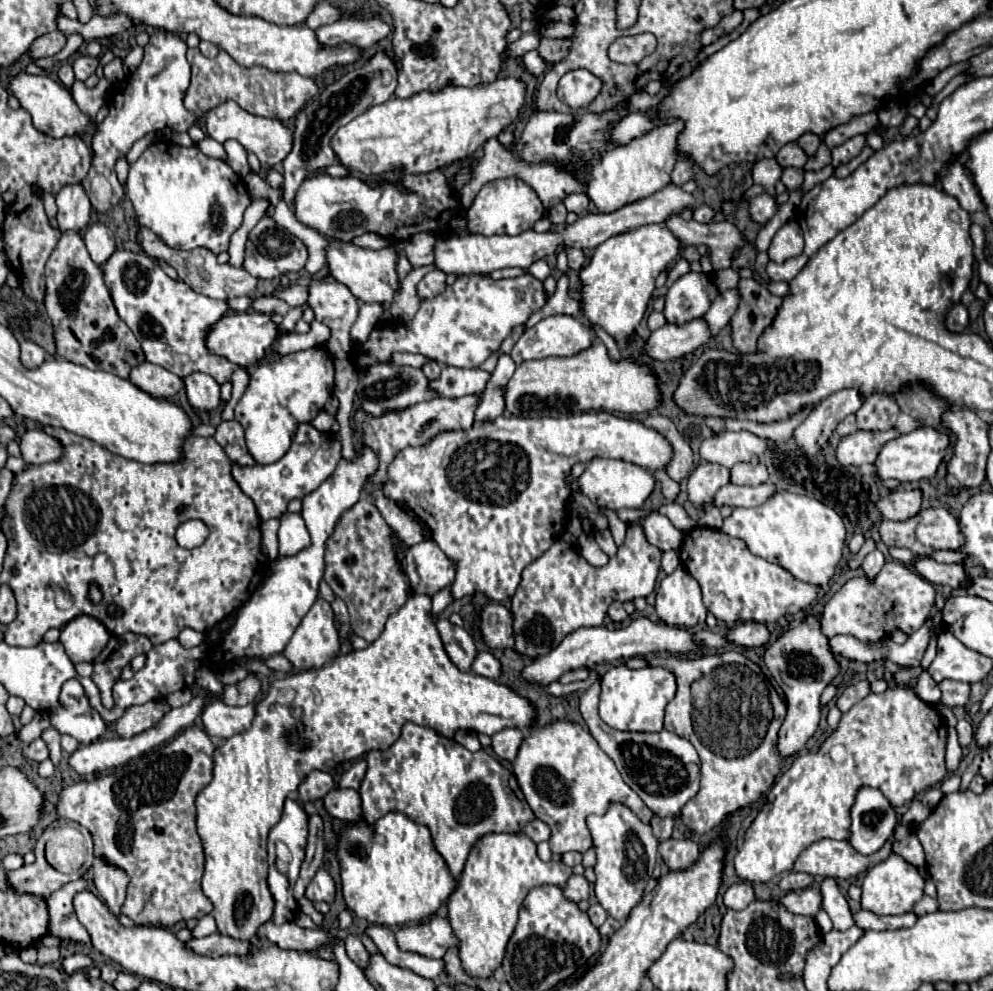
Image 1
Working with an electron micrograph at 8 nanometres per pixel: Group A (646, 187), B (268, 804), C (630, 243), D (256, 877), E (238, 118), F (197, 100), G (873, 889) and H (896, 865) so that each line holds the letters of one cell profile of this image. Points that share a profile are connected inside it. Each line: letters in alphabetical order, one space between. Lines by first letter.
A
B D
C
E
F
G H

